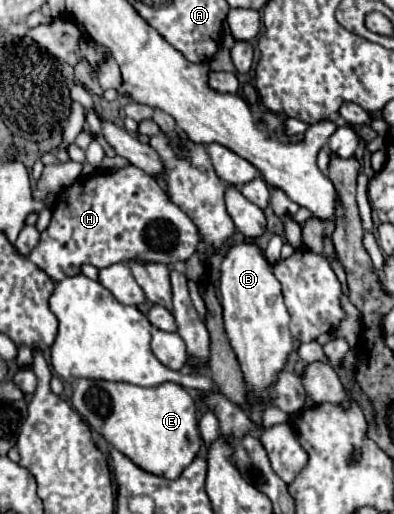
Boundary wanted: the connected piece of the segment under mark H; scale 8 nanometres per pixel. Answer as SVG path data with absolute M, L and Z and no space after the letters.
M126 165L110 173L96 171L92 177L78 177L76 181L72 181L56 197L52 221L48 229L40 233L40 241L32 249L28 259L42 271L46 271L54 283L58 283L64 277L78 275L84 263L90 263L96 269L104 269L114 263L128 263L132 259L140 263L174 265L178 261L186 261L198 249L198 245L198 229L194 229L194 223L190 221L190 217L186 217L186 213L182 213L182 209L166 201L166 193L162 193L162 187L156 183L156 179L134 165Z

